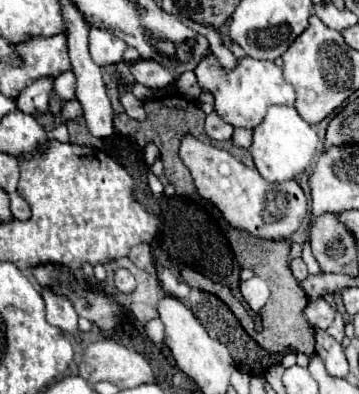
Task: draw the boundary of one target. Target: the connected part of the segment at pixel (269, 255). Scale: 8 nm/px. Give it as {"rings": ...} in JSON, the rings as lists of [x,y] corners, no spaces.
{"rings":[[[227,226],[225,230],[227,240],[233,248],[235,260],[239,262],[241,268],[251,268],[257,276],[265,278],[269,282],[271,288],[271,300],[263,306],[261,320],[263,320],[263,330],[253,334],[255,342],[265,348],[267,352],[283,352],[287,348],[293,348],[295,352],[305,352],[305,354],[313,354],[313,328],[309,326],[309,322],[303,318],[303,310],[309,304],[309,300],[305,298],[305,292],[301,290],[301,286],[297,286],[297,278],[293,278],[293,272],[289,270],[289,246],[291,242],[287,240],[271,240],[265,244],[263,240],[255,240],[247,230],[237,230],[233,226]]]}

